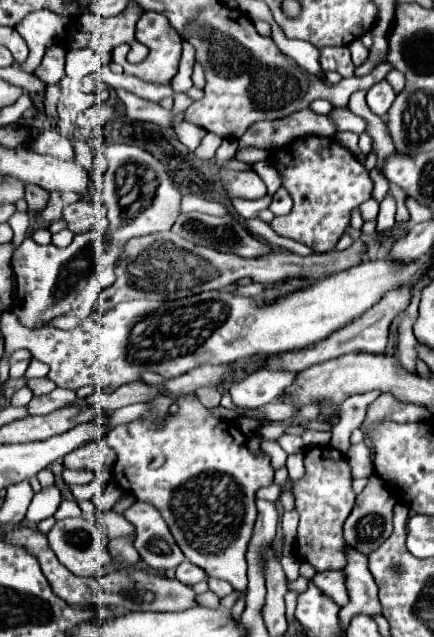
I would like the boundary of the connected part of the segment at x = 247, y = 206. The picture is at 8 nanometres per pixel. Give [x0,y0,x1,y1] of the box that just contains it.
[232,195,270,219]

